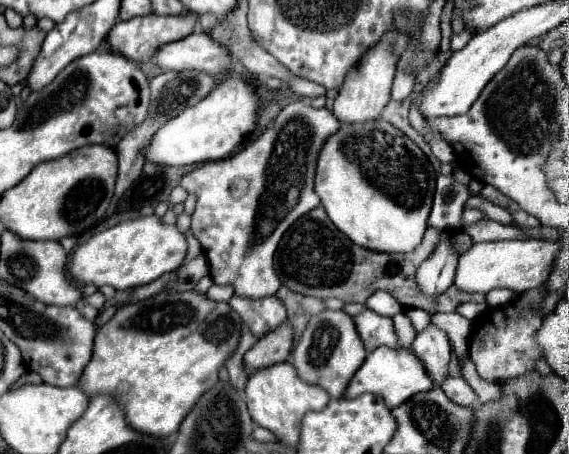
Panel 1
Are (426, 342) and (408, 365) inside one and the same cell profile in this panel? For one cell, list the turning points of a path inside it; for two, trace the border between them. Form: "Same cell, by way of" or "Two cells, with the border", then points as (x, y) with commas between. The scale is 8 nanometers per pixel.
Two cells, with the border (410, 349), (413, 355), (420, 359), (425, 371), (434, 379), (435, 387)

